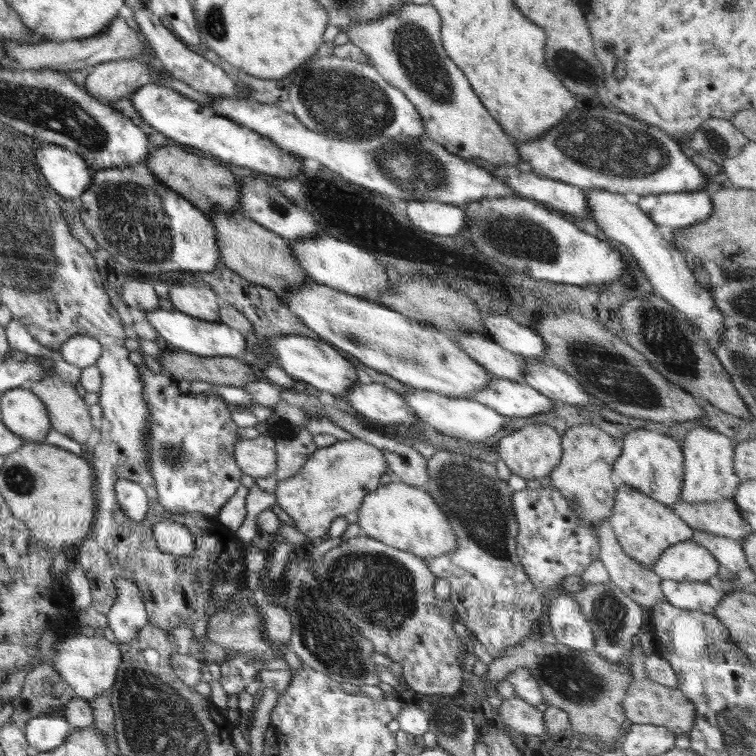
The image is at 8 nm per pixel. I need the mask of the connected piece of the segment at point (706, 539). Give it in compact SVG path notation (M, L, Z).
M692 529L691 540L707 548L719 564L728 568L732 574L738 575L741 570L748 570L750 568L743 551L743 546L736 540L694 529Z

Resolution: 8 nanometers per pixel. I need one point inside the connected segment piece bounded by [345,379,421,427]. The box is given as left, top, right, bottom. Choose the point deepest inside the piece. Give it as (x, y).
(379, 404)

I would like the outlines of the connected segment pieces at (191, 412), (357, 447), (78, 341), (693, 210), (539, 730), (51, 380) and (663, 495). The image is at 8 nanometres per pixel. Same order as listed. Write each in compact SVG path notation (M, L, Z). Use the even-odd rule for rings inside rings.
M146 364L138 365L137 369L144 383L142 398L149 408L148 466L156 484L159 505L164 511L177 515L200 512L208 519L217 519L222 506L241 486L244 474L234 461L234 445L241 438L237 424L231 419L226 399L211 392L183 393L168 374L154 373Z
M360 438L336 441L332 446L317 448L296 476L278 483L273 496L310 544L326 538L336 518L358 511L366 494L381 486L380 478L387 467L386 458L373 444Z
M76 335L68 339L59 352L68 364L83 369L94 365L98 360L101 355L101 344L91 336Z
M705 190L644 195L637 205L664 231L700 223L713 209Z
M517 696L502 699L497 708L498 716L511 732L518 732L522 736L533 735L547 740L548 728L544 724L543 714L536 706L528 704Z
M56 374L48 375L28 388L36 393L47 405L52 420L52 430L70 436L74 440L86 442L95 427L88 416L88 406L76 394L74 386L68 386Z
M634 430L623 438L623 450L620 457L614 462L611 480L616 489L622 485L628 485L642 492L644 495L656 500L670 508L678 501L678 495L682 491L682 480L684 475L684 456L682 453L681 442L674 441L672 436L660 434L655 430Z

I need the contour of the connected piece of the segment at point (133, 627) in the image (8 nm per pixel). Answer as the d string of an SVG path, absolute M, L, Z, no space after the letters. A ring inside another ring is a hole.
M118 577L114 580L116 602L105 614L109 626L109 636L123 643L136 638L138 631L149 622L145 604L140 598L140 588L134 579Z

